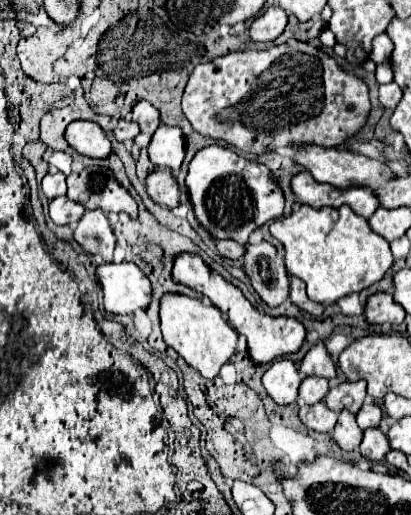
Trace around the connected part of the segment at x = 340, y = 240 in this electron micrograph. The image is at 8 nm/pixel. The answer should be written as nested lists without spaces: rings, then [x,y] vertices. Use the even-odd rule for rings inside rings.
[[[300,204],[290,216],[272,222],[270,232],[286,250],[288,272],[304,280],[308,298],[320,304],[334,304],[342,296],[370,288],[392,266],[388,242],[370,228],[366,218],[354,214],[348,206],[312,208]]]

